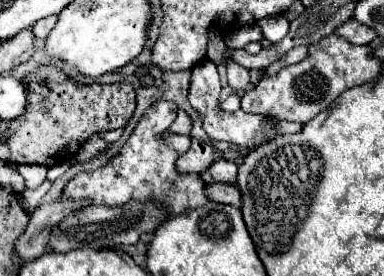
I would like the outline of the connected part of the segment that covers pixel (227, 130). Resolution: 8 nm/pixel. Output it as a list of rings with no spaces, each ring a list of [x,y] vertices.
[[[211,61],[199,63],[193,69],[191,89],[189,89],[189,103],[201,115],[203,129],[211,139],[237,143],[237,145],[243,145],[243,147],[249,147],[249,149],[273,139],[273,137],[267,135],[269,129],[267,129],[267,119],[263,115],[249,115],[249,113],[245,113],[241,109],[235,111],[235,113],[227,113],[219,105],[219,93],[221,93],[221,83],[219,83],[219,73],[217,73],[215,63],[211,63]]]

